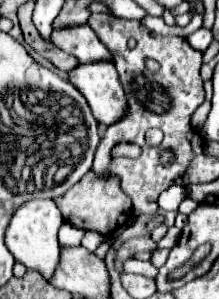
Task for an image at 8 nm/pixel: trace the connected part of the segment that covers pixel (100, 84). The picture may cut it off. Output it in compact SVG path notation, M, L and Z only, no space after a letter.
M100 61L78 65L68 75L74 87L86 97L98 123L114 125L128 113L128 99L124 97L124 89L112 63Z

